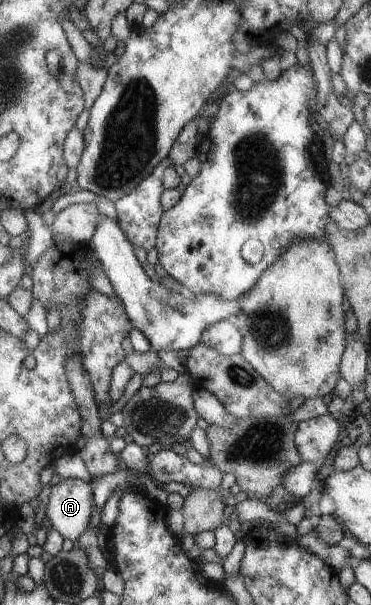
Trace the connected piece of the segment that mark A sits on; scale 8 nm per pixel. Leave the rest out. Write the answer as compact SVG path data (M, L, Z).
M66 478L51 488L45 517L65 539L74 542L89 527L94 513L92 487L79 478Z

